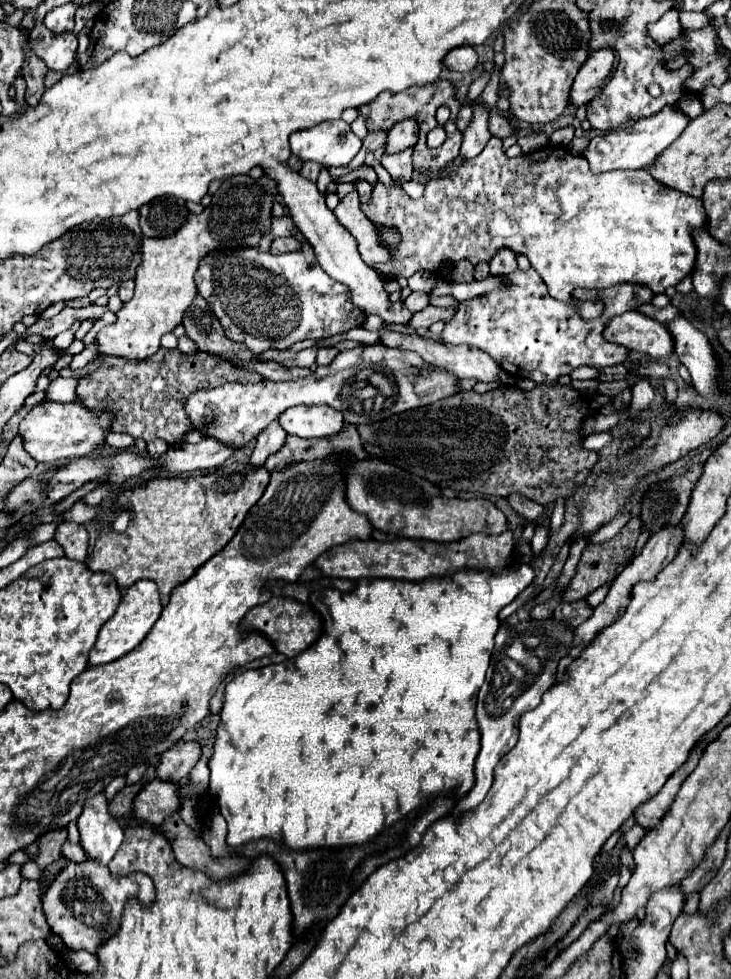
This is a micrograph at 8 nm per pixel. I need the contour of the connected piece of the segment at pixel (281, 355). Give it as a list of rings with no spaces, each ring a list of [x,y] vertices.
[[[313,345],[313,347],[303,349],[303,351],[299,351],[299,353],[269,349],[269,351],[265,351],[263,355],[259,355],[259,359],[273,359],[273,361],[283,363],[285,367],[311,367],[311,365],[315,363],[315,357],[317,357],[317,351],[319,351],[319,349],[321,349],[319,345]]]

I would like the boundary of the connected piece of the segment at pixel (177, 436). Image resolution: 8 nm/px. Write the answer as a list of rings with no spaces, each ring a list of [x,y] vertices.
[[[159,349],[153,359],[145,359],[145,363],[133,363],[121,357],[107,357],[103,365],[87,375],[79,387],[79,401],[95,411],[111,409],[115,413],[113,431],[127,433],[133,439],[153,441],[163,439],[169,445],[177,445],[185,441],[187,433],[193,429],[185,415],[185,399],[193,395],[193,391],[201,391],[201,387],[219,387],[225,383],[261,383],[261,375],[253,371],[243,371],[231,365],[225,359],[217,359],[209,353],[197,351],[193,355],[185,355],[179,349]]]

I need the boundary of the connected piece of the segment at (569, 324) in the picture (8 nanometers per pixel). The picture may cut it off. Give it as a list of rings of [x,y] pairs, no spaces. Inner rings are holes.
[[[529,267],[527,271],[517,269],[503,281],[505,283],[491,293],[461,301],[453,319],[445,323],[441,339],[443,343],[451,345],[465,343],[479,347],[481,351],[489,353],[509,375],[519,379],[531,379],[537,385],[553,385],[561,375],[569,375],[581,365],[611,367],[623,363],[629,357],[629,349],[603,339],[605,323],[609,323],[609,319],[621,313],[635,311],[641,305],[649,305],[653,299],[653,291],[649,291],[641,283],[621,283],[617,287],[607,287],[599,293],[585,293],[585,289],[577,289],[573,291],[575,299],[605,301],[605,313],[601,317],[583,321],[573,305],[557,301],[549,295],[545,283],[541,283],[541,275],[537,275],[533,267]]]

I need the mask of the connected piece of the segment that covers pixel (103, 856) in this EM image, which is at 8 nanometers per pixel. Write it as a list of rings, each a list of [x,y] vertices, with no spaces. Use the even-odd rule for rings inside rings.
[[[103,793],[87,799],[83,813],[77,821],[81,833],[81,847],[85,853],[101,865],[109,865],[123,841],[123,829],[109,813],[109,805]]]

